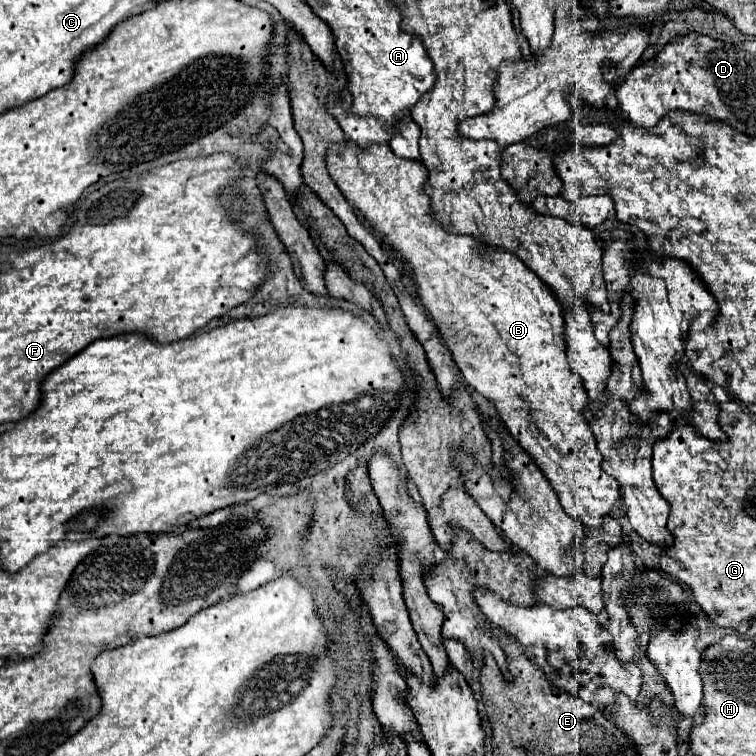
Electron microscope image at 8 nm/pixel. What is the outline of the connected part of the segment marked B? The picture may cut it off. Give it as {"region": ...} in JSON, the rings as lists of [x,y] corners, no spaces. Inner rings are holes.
{"region":[[[355,142],[331,146],[325,160],[333,182],[339,186],[347,202],[363,214],[375,236],[379,240],[383,238],[389,248],[395,248],[411,266],[415,292],[419,296],[417,300],[427,308],[435,326],[443,334],[445,346],[453,354],[465,382],[497,406],[499,418],[523,450],[535,458],[537,466],[559,494],[565,510],[583,526],[601,526],[603,516],[621,500],[619,484],[601,468],[601,452],[597,450],[589,422],[583,416],[589,398],[581,376],[569,366],[563,308],[551,294],[549,286],[513,254],[505,250],[485,250],[477,238],[449,234],[433,222],[429,198],[421,190],[427,174],[423,162],[397,158],[389,146],[369,146],[369,150],[361,150]]]}

